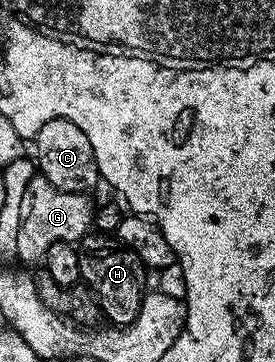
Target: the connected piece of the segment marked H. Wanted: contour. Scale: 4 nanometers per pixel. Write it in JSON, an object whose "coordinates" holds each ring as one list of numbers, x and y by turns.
{"coordinates":[[86,234,77,247,81,283,97,296,102,316,114,327,127,327,139,316,141,301,146,295,147,268,142,259,120,239,109,235]]}

